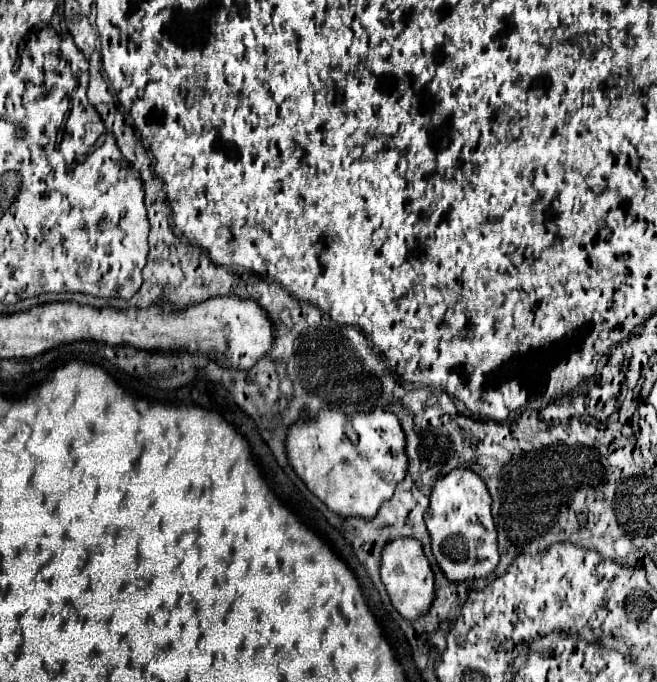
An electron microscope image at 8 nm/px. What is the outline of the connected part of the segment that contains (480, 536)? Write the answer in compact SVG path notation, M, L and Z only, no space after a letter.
M456 467L436 479L424 521L432 539L432 553L450 581L476 581L496 569L500 557L490 513L490 493L472 469Z

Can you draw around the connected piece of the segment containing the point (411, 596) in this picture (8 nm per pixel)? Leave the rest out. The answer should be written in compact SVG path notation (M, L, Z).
M394 537L384 545L380 577L392 605L404 619L412 621L416 619L416 615L426 615L430 611L430 603L434 599L434 575L422 551L422 543L418 543L414 537Z

